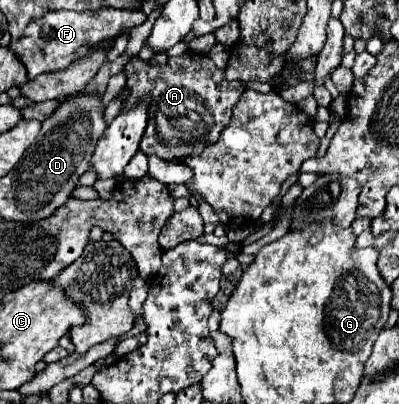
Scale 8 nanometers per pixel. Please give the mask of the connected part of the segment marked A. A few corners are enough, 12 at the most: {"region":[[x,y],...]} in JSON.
{"region":[[198,52],[124,68],[134,106],[150,94],[140,150],[198,154],[244,92]]}

